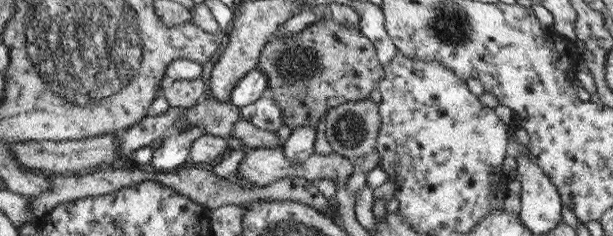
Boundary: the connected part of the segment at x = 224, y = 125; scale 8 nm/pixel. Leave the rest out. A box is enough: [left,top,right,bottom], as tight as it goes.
[182,97,240,138]

